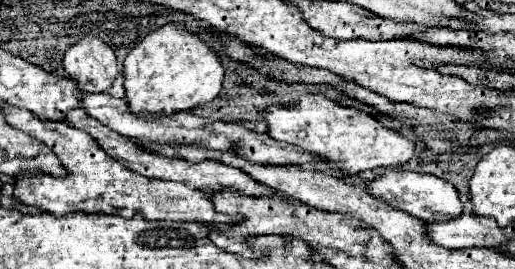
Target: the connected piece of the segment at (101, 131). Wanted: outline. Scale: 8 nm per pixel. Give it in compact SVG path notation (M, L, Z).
M80 107L78 109L72 109L70 111L70 117L66 117L66 123L70 121L72 127L78 127L86 133L90 133L90 137L94 137L98 141L98 145L102 145L102 149L106 149L106 153L110 153L110 157L114 157L116 161L120 161L122 165L126 165L128 169L136 171L136 173L142 173L146 177L154 177L154 179L168 179L168 181L180 181L192 189L202 189L206 193L212 193L212 191L222 191L222 189L238 189L246 195L254 195L254 197L268 197L270 193L276 193L274 189L266 187L266 185L260 185L256 183L250 175L246 175L244 171L236 169L236 167L230 167L230 165L224 165L224 163L218 163L218 161L202 161L202 163L190 163L190 161L184 161L184 159L170 159L170 157L164 157L164 155L158 155L158 153L150 153L146 149L142 149L138 143L134 143L130 137L124 137L124 135L118 135L116 131L108 129L106 125L102 125L100 121L88 117Z

